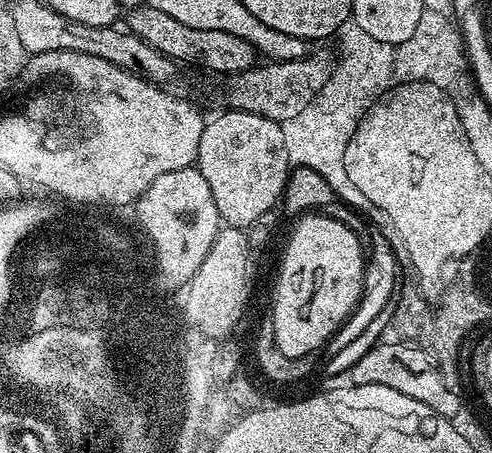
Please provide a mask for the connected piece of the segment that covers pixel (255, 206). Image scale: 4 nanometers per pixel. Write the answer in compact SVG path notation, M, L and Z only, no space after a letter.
M227 109L227 112L213 120L210 118L204 124L195 165L207 181L209 193L213 193L213 205L216 206L220 220L226 226L246 229L253 225L257 217L274 208L283 198L283 187L287 183L291 166L282 124L259 114Z

